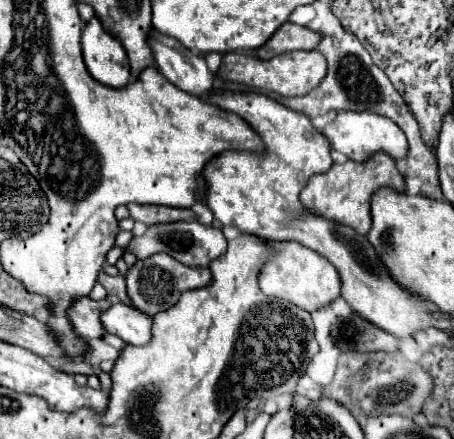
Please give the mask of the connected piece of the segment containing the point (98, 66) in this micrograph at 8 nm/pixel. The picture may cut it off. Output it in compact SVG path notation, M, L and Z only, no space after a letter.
M96 16L84 26L82 32L82 56L88 74L110 88L124 88L130 84L130 64L124 46L100 28Z

